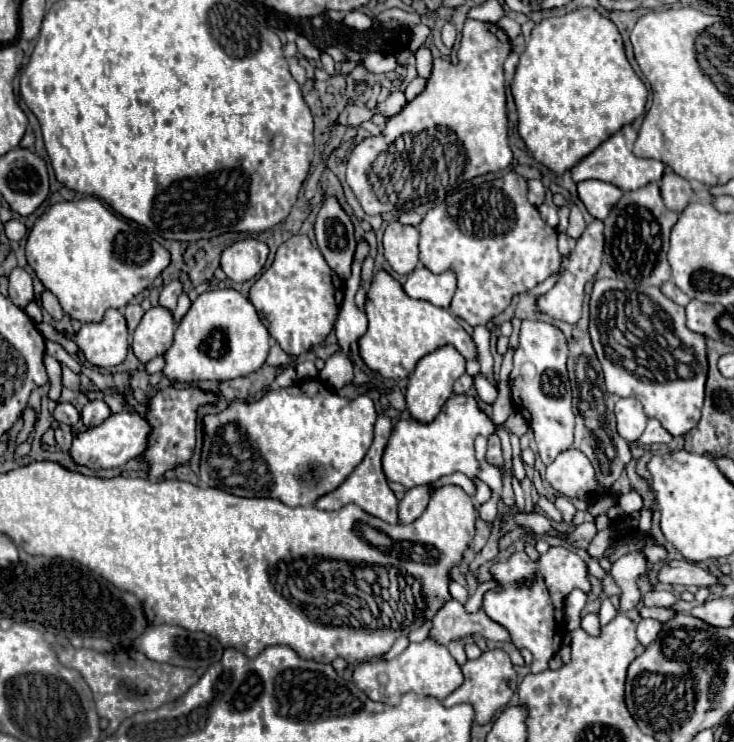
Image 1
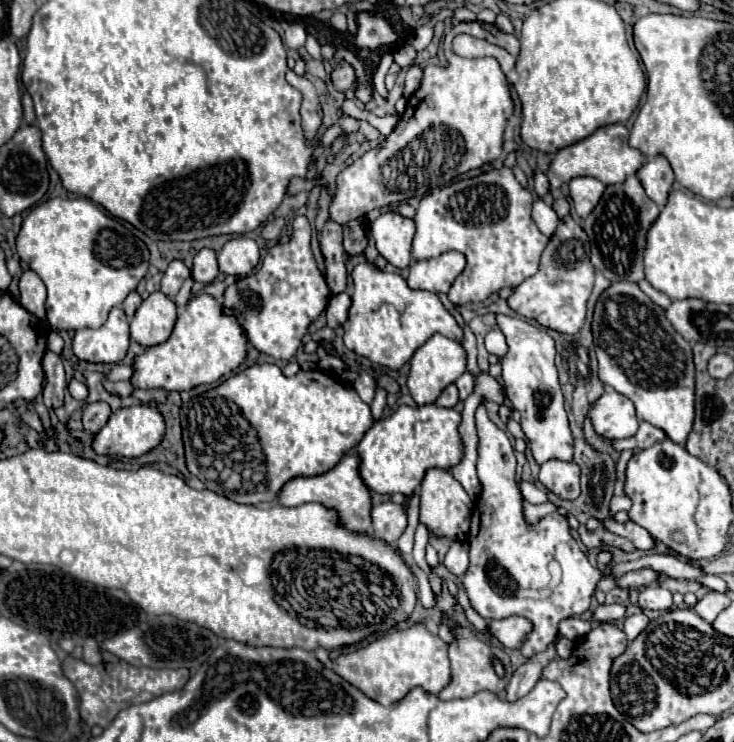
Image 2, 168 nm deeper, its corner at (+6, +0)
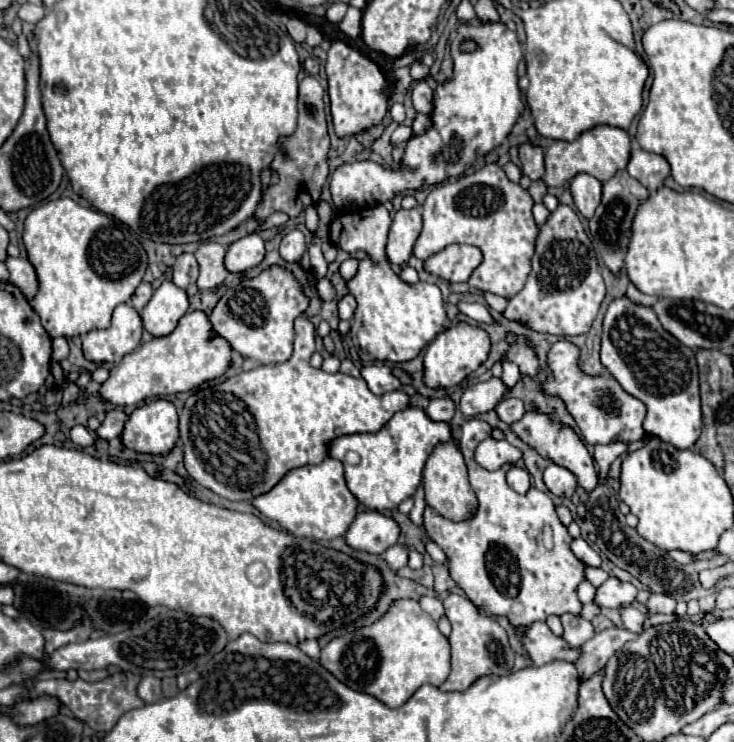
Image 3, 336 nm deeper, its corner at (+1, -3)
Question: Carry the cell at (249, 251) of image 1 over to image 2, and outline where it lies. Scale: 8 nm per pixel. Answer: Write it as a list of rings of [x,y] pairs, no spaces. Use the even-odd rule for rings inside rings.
[[[237,237],[227,241],[217,257],[221,273],[245,277],[259,261],[259,247],[251,237]]]

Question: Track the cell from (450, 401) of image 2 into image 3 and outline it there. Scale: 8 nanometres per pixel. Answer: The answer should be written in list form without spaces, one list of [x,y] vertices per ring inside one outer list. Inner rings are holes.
[[[444,396],[444,398],[432,398],[430,406],[426,408],[426,414],[436,422],[450,422],[454,410],[456,410],[454,402],[448,396]]]

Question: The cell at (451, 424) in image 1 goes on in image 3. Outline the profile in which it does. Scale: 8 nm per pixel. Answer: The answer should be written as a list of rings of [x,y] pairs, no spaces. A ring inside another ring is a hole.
[[[408,406],[406,410],[396,412],[392,420],[376,434],[350,434],[332,440],[330,458],[336,458],[344,464],[346,484],[350,492],[358,498],[358,502],[366,504],[370,510],[386,512],[394,510],[400,502],[404,502],[416,492],[416,488],[422,482],[426,458],[438,444],[450,440],[450,424],[434,422],[426,416],[422,408]]]

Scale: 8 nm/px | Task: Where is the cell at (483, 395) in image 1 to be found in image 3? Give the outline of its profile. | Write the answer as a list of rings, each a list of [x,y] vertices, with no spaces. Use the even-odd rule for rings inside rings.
[[[470,418],[462,426],[458,438],[458,448],[468,466],[470,484],[478,496],[476,514],[470,520],[454,524],[426,506],[424,528],[450,558],[450,576],[482,612],[504,616],[513,627],[534,620],[544,622],[552,614],[578,616],[582,612],[582,602],[578,600],[576,588],[586,580],[584,572],[588,566],[570,550],[572,536],[556,516],[550,496],[544,496],[542,492],[520,496],[506,482],[506,472],[512,464],[488,472],[474,460],[476,446],[490,438],[490,432],[490,424]]]

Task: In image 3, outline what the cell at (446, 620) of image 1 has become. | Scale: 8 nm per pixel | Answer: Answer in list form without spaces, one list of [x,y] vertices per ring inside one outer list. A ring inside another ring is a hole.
[[[534,622],[528,626],[514,628],[520,646],[526,650],[534,666],[548,664],[552,660],[570,660],[574,662],[580,654],[578,648],[568,648],[560,636],[554,636],[546,622]]]

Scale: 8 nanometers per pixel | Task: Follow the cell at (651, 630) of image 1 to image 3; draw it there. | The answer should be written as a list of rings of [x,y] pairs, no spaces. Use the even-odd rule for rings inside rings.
[[[622,606],[622,622],[624,622],[624,628],[628,628],[630,632],[640,634],[644,630],[644,620],[646,616],[634,606]]]

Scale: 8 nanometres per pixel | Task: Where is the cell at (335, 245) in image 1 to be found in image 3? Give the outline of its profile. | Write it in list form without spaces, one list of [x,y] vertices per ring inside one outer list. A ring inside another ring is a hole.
[[[346,294],[344,298],[338,300],[338,312],[342,320],[350,320],[354,314],[354,308],[356,308],[356,300],[352,298],[352,294]]]

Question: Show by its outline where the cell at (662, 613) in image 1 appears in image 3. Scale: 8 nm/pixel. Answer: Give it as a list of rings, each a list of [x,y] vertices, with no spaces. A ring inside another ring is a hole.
[[[564,614],[564,616],[560,616],[560,620],[562,620],[562,626],[564,626],[562,638],[566,640],[566,644],[570,648],[580,648],[586,640],[590,640],[594,636],[592,622],[584,620],[582,616]]]

